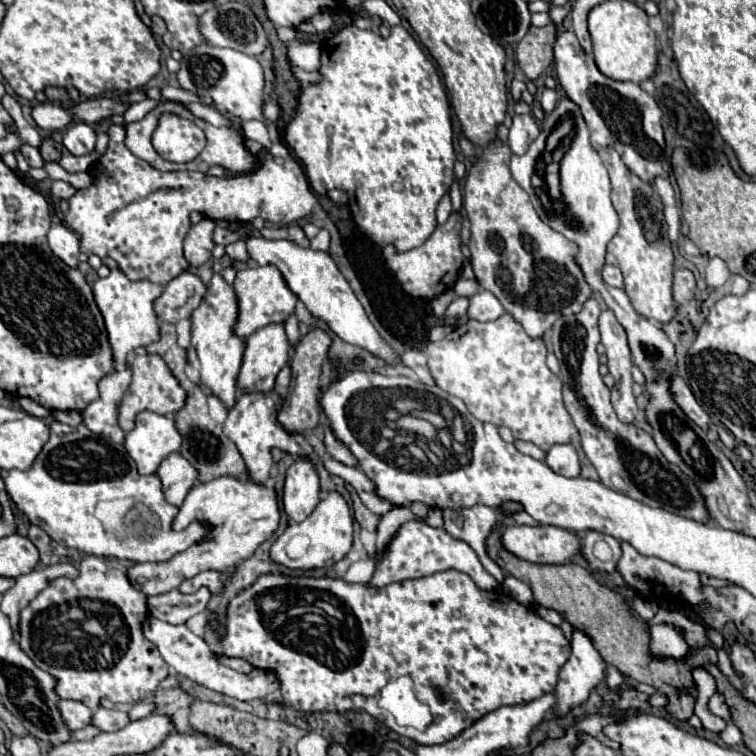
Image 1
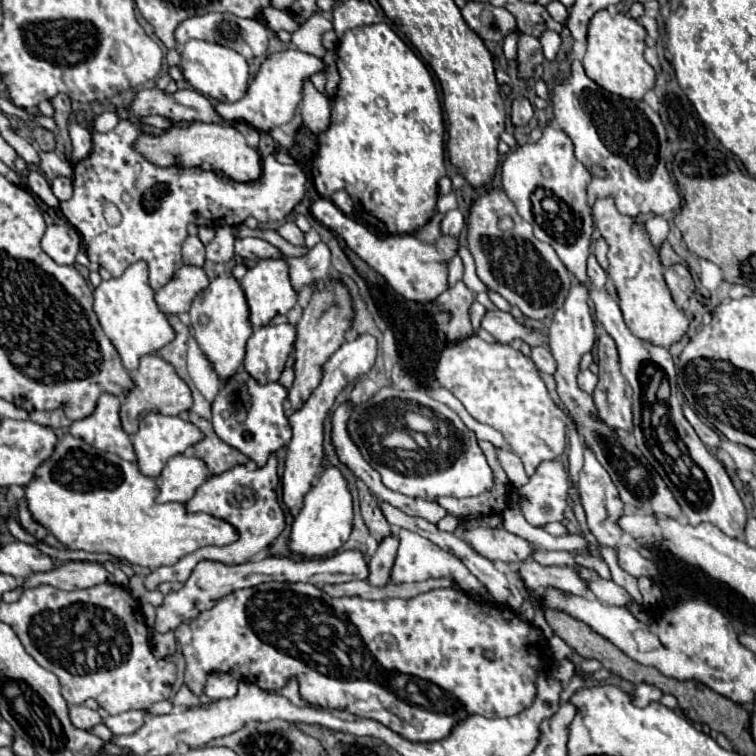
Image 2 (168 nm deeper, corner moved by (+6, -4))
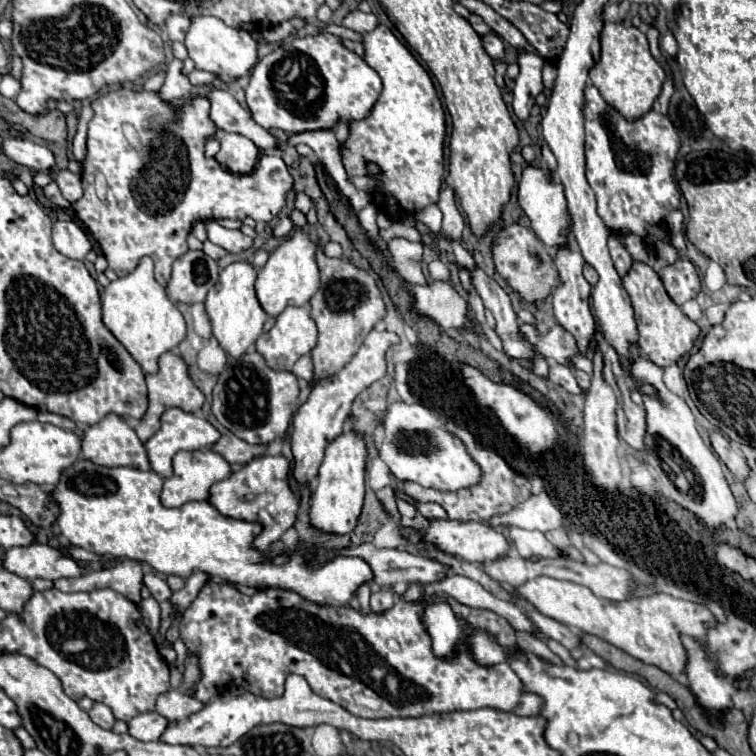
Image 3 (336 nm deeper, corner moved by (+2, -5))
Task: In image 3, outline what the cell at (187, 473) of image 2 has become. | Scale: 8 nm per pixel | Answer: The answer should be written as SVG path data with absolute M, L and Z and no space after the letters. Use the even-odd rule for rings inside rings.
M212 450L178 452L174 456L174 476L164 480L160 500L164 506L182 506L192 500L206 500L208 488L230 476L228 462Z

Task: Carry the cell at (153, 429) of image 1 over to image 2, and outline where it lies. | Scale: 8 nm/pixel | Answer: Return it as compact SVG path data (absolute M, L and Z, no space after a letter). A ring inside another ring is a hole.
M148 413L140 421L140 431L136 435L132 435L132 443L134 443L134 451L138 455L140 471L148 477L158 477L158 473L162 473L162 469L164 469L164 465L170 457L184 453L188 447L202 441L202 437L204 437L204 433L194 423L190 423L182 417L168 417L168 415L162 415L162 413Z

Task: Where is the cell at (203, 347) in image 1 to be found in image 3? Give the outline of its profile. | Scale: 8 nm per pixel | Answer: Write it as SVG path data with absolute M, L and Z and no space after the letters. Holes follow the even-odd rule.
M234 262L230 266L226 266L220 272L218 282L212 286L212 290L208 292L206 302L204 302L206 314L212 324L212 336L218 340L222 350L232 358L240 358L254 346L254 342L262 334L264 322L268 318L254 292L256 274L258 274L256 268L248 262Z

